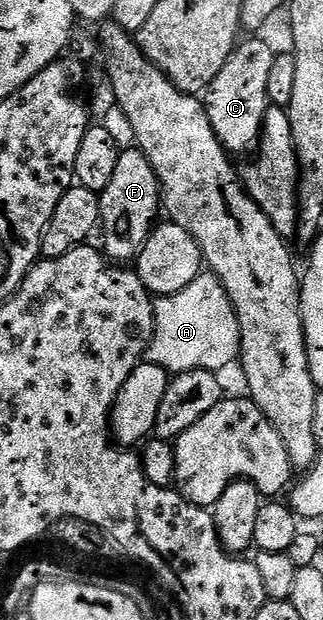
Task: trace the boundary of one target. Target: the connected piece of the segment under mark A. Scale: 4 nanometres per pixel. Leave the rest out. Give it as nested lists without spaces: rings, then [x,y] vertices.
[[[201,272],[181,292],[160,294],[154,299],[155,303],[155,331],[151,343],[147,345],[146,361],[160,366],[162,370],[172,375],[194,370],[214,370],[223,372],[226,366],[240,361],[241,328],[237,324],[237,312],[217,276],[210,272]]]

